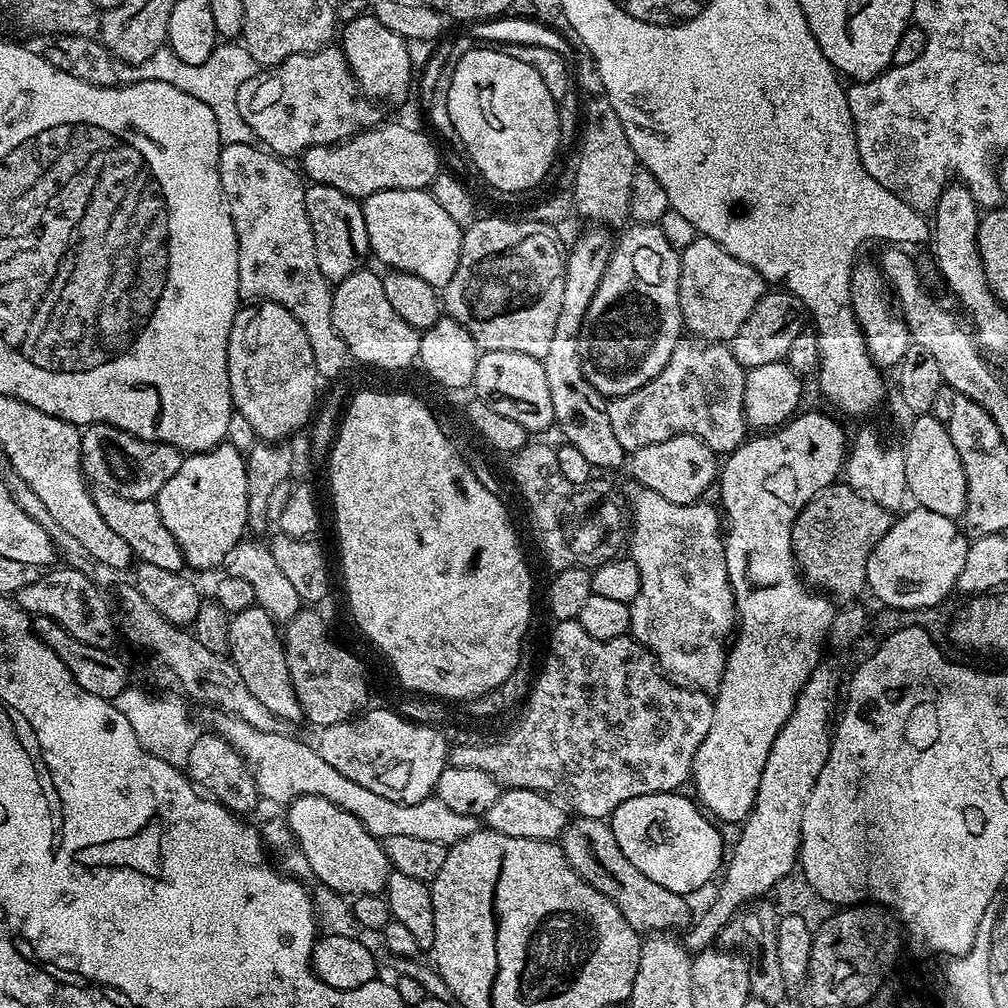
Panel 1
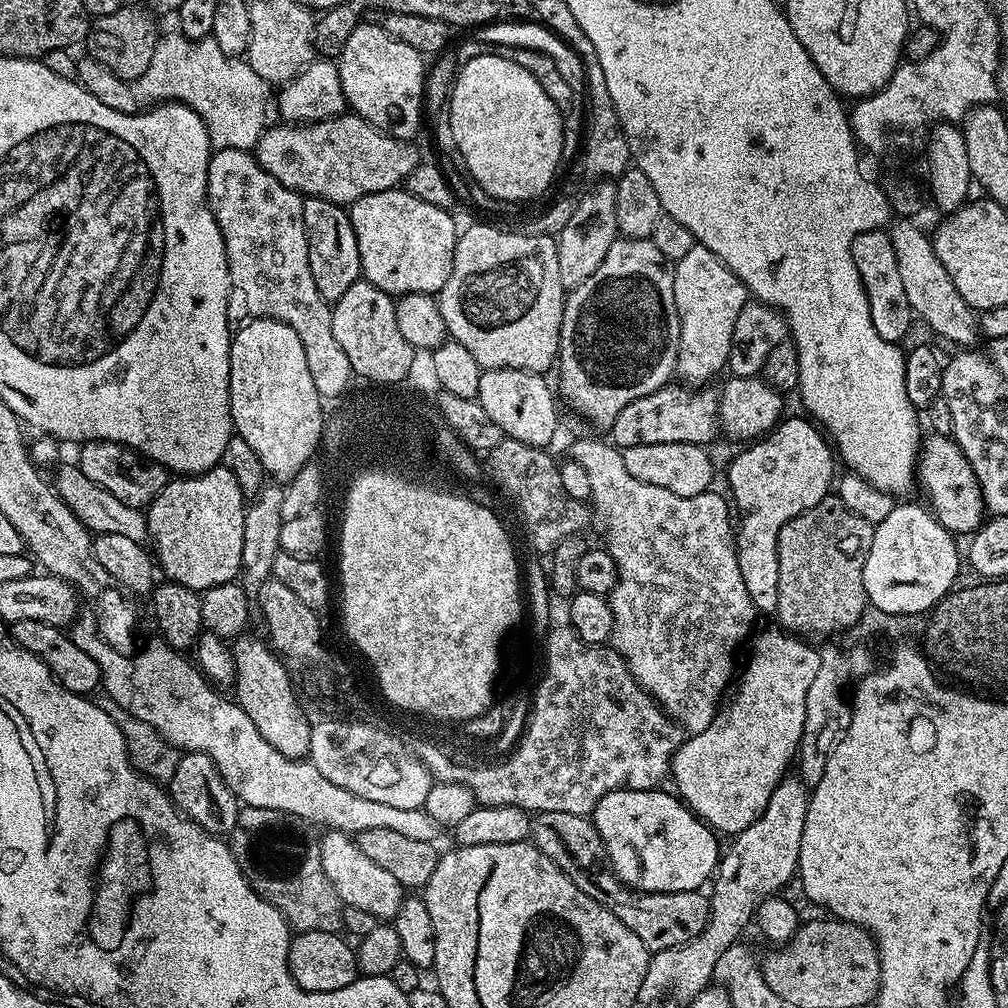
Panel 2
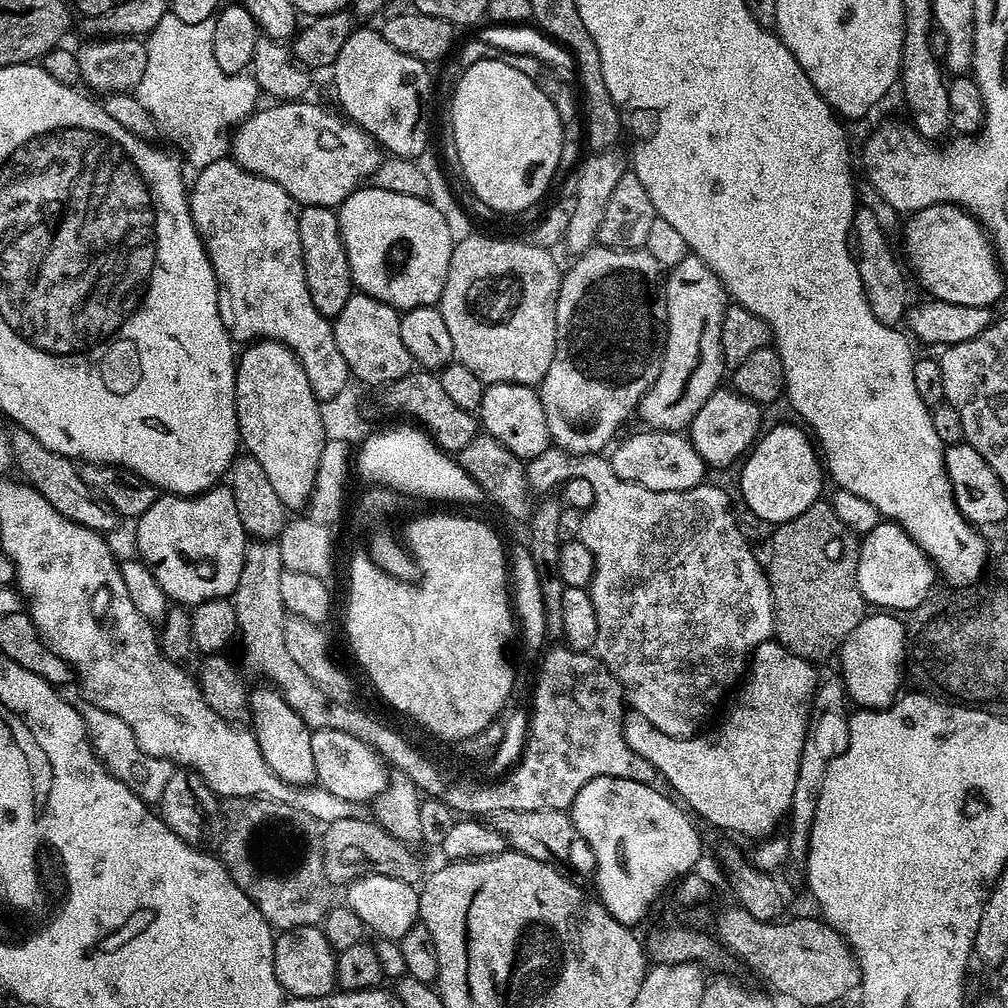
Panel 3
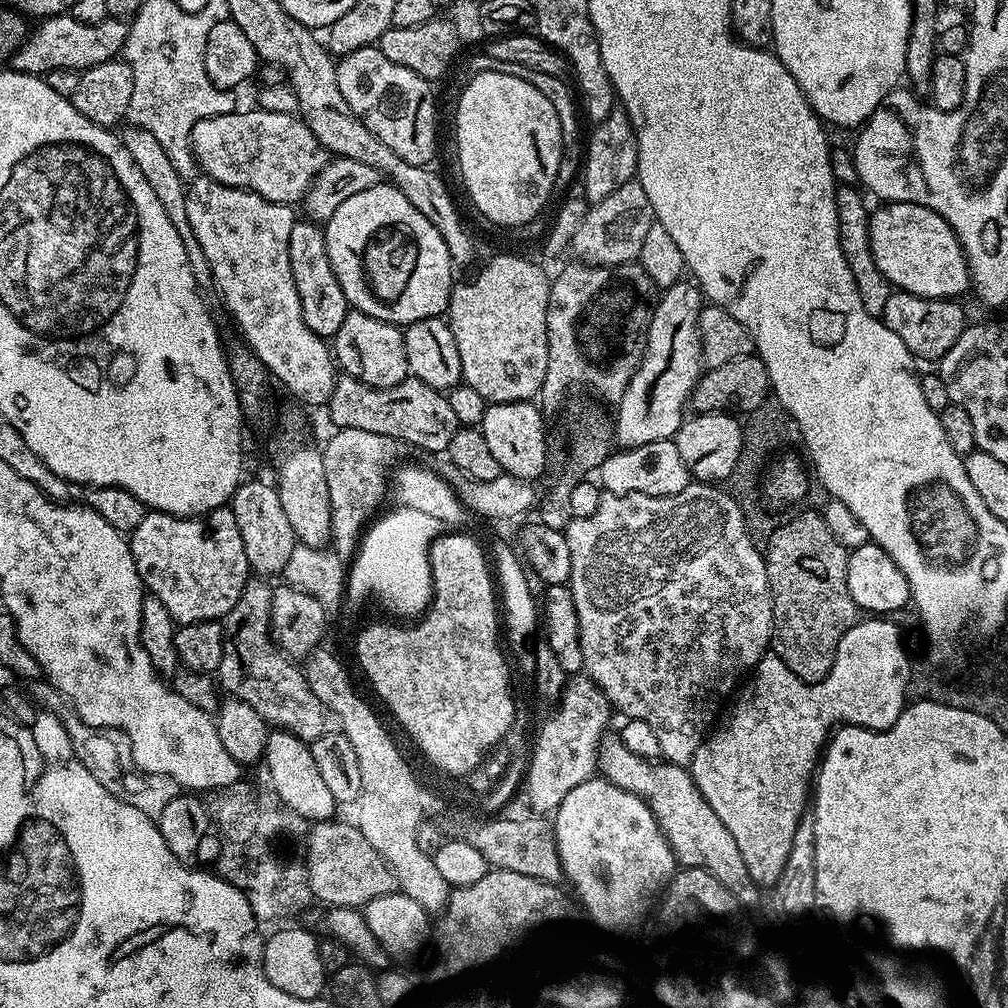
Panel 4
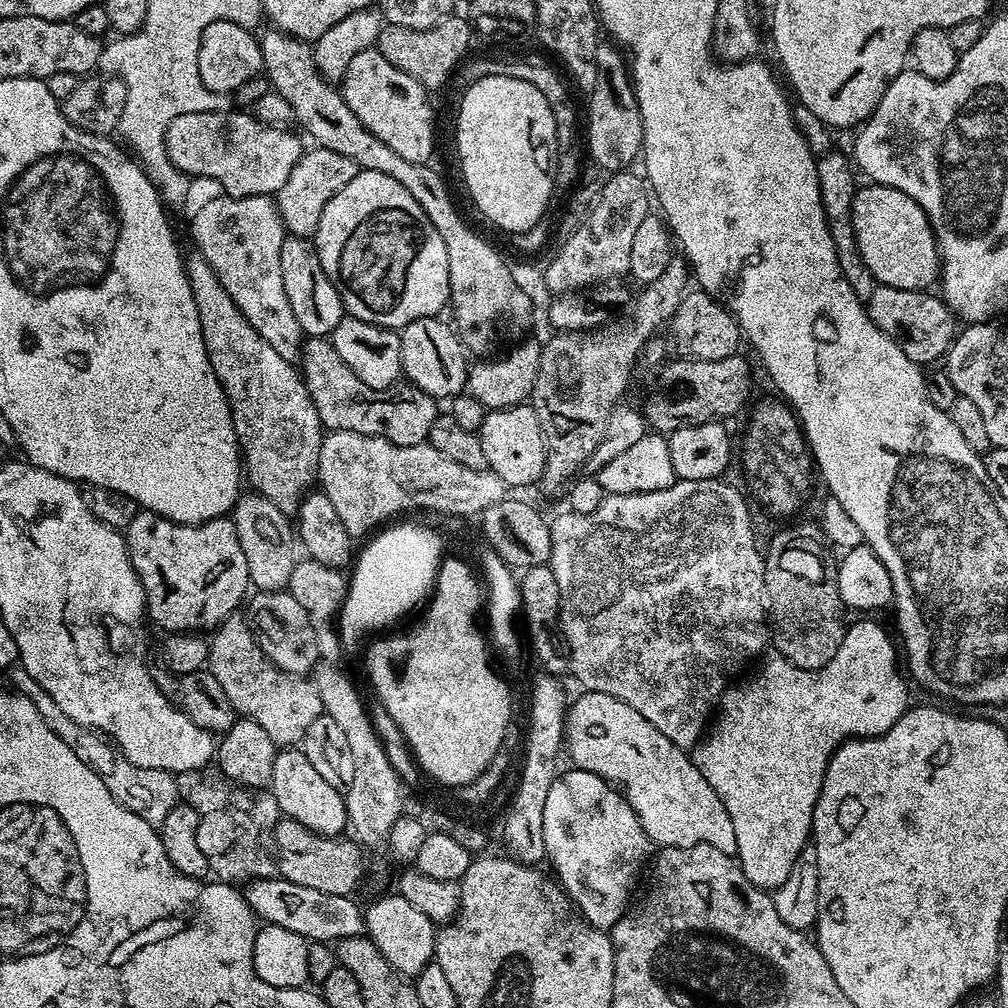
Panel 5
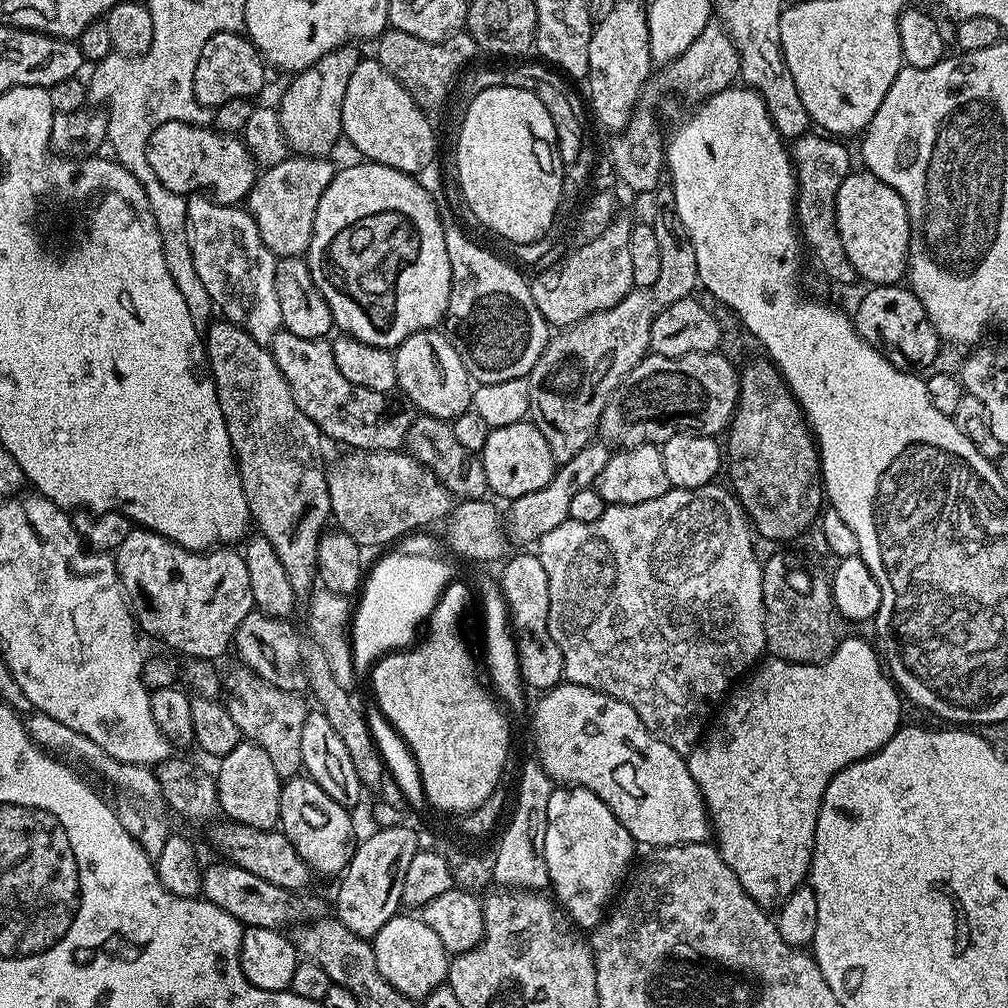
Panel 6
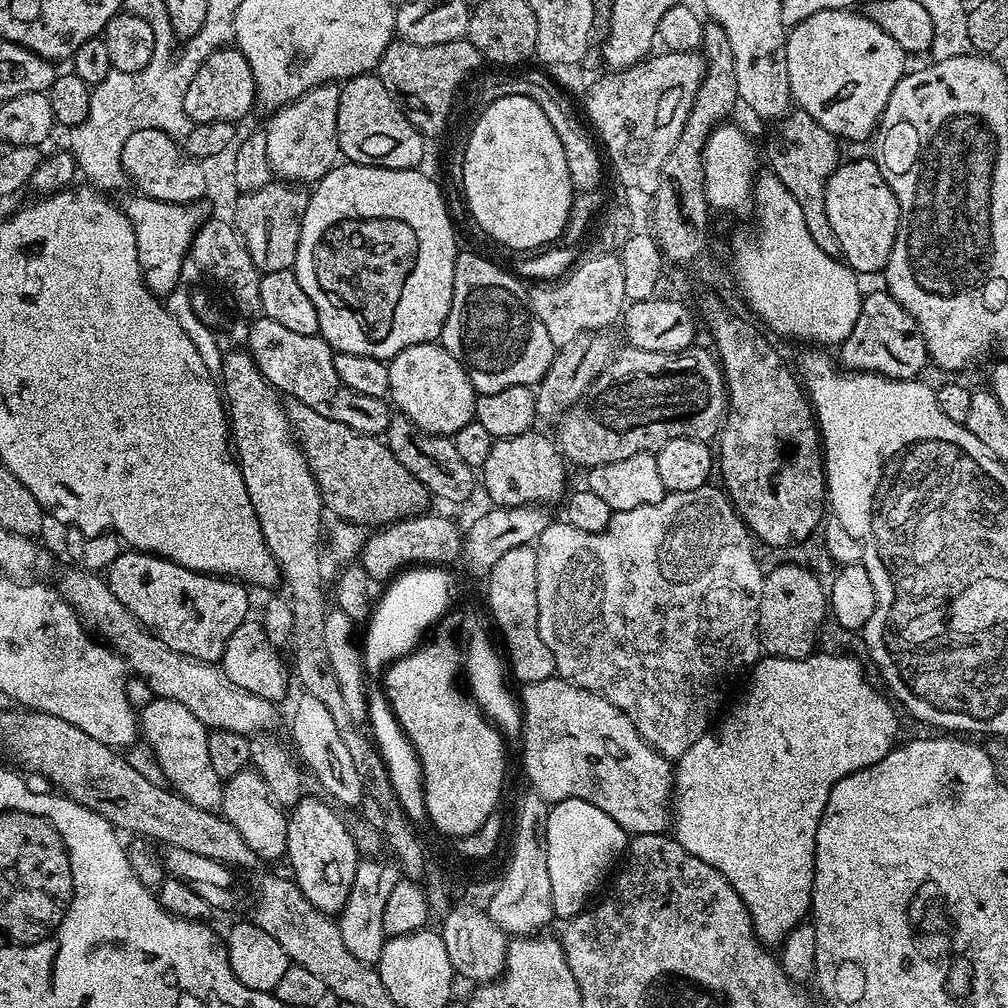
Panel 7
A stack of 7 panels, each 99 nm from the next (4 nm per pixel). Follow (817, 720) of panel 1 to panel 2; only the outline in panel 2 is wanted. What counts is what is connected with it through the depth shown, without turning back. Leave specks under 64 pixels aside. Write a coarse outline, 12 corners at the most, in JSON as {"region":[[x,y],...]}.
{"region":[[785,775],[720,857],[708,924],[651,953],[641,1001],[693,998],[793,883],[809,795]]}

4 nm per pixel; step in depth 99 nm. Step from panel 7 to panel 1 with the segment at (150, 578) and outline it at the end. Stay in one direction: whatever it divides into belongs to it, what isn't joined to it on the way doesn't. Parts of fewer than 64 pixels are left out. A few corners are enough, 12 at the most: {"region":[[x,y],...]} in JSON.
{"region":[[227,442],[185,455],[156,509],[185,565],[216,568],[248,528]]}

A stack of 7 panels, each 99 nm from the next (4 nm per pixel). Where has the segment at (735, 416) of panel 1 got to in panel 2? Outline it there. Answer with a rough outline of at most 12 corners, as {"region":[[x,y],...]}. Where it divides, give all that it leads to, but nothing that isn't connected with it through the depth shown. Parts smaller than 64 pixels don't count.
{"region":[[672,382],[614,418],[611,443],[708,446],[720,393]]}

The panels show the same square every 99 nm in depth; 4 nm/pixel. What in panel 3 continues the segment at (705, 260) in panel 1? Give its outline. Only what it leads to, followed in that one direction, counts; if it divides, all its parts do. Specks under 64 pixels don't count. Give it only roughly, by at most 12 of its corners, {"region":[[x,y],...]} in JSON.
{"region":[[688,255],[667,273],[649,429],[691,425],[726,373],[724,284]]}

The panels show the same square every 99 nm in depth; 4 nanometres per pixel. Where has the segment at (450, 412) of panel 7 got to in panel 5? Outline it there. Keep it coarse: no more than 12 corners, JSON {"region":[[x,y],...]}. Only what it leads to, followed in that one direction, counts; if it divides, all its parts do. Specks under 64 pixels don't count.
{"region":[[435,316],[399,329],[407,383],[444,402],[465,391],[469,361]]}

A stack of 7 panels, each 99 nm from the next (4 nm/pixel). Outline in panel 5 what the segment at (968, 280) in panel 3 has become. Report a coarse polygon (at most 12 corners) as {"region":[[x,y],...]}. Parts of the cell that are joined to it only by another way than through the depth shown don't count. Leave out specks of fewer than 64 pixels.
{"region":[[856,190],[854,238],[877,285],[931,289],[942,265],[910,194]]}

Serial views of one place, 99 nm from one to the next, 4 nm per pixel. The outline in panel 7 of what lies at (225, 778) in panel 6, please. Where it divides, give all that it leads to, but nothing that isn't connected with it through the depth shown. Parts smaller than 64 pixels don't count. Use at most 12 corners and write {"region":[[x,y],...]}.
{"region":[[257,772],[224,780],[219,811],[261,861],[285,859],[289,817]]}

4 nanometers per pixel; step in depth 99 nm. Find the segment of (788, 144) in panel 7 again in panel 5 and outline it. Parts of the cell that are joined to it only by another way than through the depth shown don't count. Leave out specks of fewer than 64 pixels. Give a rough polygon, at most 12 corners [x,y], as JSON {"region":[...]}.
{"region":[[839,150],[817,159],[830,238],[850,290],[867,302],[878,285],[854,238],[858,187]]}

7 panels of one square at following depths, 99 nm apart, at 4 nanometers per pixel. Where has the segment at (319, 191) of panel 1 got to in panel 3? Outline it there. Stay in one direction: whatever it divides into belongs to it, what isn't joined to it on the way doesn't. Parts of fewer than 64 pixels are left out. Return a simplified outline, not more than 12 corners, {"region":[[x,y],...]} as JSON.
{"region":[[303,205],[306,286],[334,318],[354,294],[340,217]]}

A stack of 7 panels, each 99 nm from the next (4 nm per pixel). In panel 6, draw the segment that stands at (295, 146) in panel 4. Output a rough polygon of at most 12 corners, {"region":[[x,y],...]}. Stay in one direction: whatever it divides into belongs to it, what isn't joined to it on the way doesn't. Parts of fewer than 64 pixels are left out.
{"region":[[162,122],[145,156],[166,190],[239,205],[258,165],[239,135]]}

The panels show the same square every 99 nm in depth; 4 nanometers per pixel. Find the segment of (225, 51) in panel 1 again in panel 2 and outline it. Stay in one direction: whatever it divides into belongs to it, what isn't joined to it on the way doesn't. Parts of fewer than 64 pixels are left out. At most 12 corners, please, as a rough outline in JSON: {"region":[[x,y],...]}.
{"region":[[173,30],[134,87],[204,120],[213,149],[255,149],[268,83],[211,38]]}

